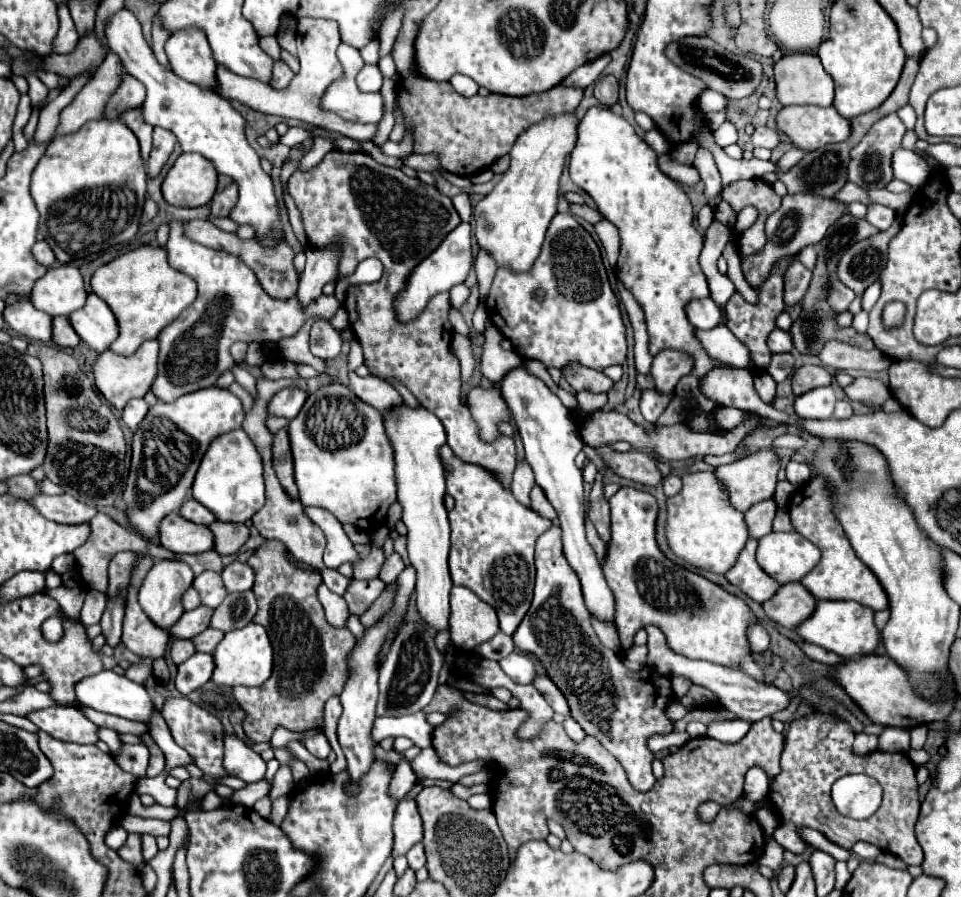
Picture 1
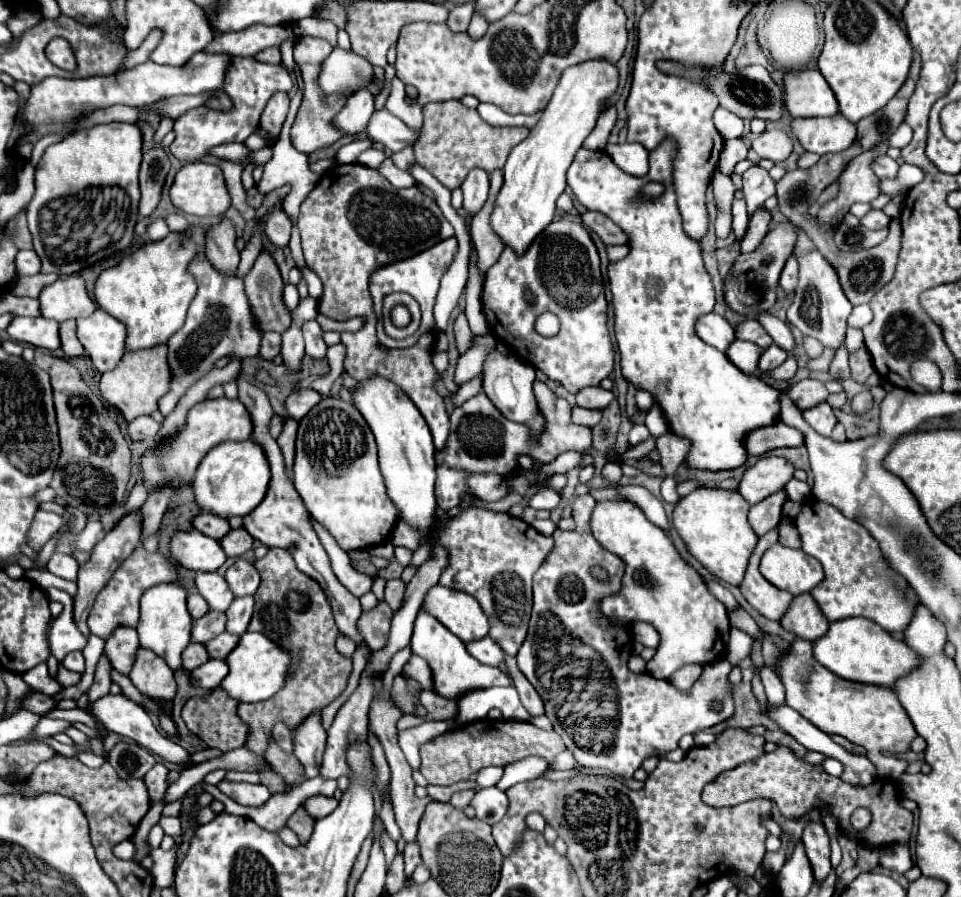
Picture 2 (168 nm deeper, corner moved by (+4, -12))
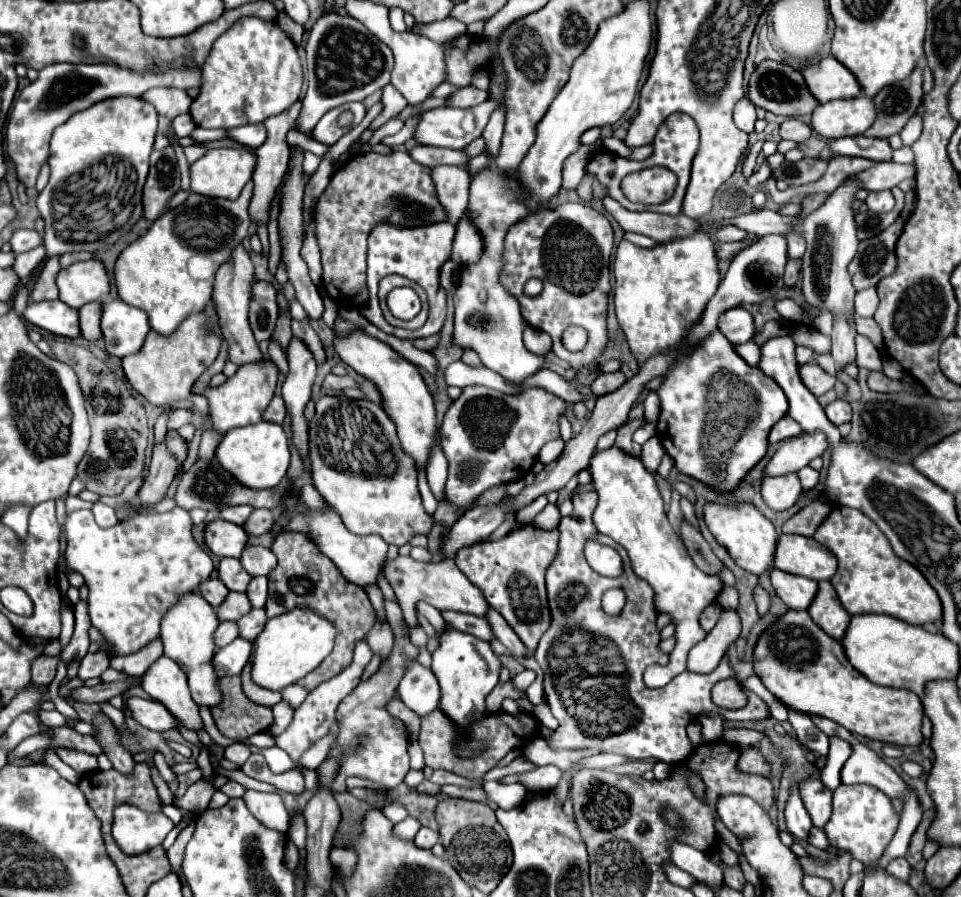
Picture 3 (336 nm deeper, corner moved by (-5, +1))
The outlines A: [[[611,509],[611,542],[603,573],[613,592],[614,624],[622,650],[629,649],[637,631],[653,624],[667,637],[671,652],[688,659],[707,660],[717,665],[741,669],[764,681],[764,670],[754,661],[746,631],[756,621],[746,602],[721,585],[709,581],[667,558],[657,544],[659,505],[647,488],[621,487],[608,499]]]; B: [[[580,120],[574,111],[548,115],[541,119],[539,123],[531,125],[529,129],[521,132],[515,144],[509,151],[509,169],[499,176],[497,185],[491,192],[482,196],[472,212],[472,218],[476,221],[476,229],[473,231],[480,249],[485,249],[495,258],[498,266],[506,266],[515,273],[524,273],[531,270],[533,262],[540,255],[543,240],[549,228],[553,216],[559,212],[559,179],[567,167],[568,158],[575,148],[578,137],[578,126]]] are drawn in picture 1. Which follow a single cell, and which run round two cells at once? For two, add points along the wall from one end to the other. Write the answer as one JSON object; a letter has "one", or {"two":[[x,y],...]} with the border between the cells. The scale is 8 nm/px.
{"A":"one","B":"one"}

